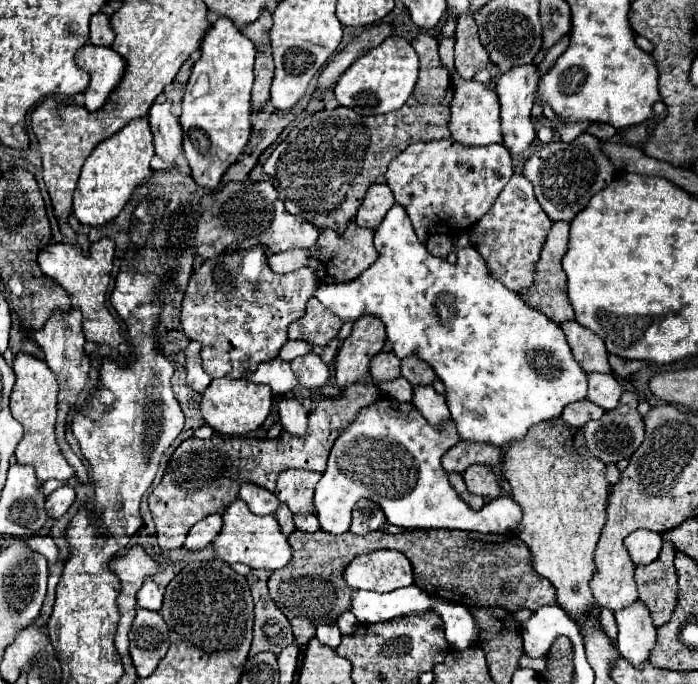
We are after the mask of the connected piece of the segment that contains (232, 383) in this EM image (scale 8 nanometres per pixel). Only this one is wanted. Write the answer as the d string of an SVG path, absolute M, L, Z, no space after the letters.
M214 378L202 396L200 410L206 424L214 428L214 432L222 436L242 436L258 430L264 424L272 410L272 390L268 384L252 384L246 378Z

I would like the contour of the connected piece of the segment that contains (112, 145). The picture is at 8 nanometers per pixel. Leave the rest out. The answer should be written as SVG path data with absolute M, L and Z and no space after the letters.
M136 118L128 122L118 134L100 142L82 166L82 174L74 192L74 214L80 224L100 226L120 214L124 204L130 200L136 186L152 176L150 160L154 156L152 132L148 118Z

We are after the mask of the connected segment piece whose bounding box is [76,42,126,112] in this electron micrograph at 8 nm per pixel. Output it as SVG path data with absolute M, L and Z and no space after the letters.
M90 42L76 52L76 64L90 74L90 84L84 92L84 106L88 112L96 112L106 104L110 92L120 82L126 64L112 48L94 46Z

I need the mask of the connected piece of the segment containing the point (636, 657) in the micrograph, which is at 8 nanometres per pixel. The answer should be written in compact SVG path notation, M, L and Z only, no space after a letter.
M636 600L636 604L618 610L614 618L618 626L616 648L632 666L642 668L656 642L656 626L652 624L650 610L644 602Z

